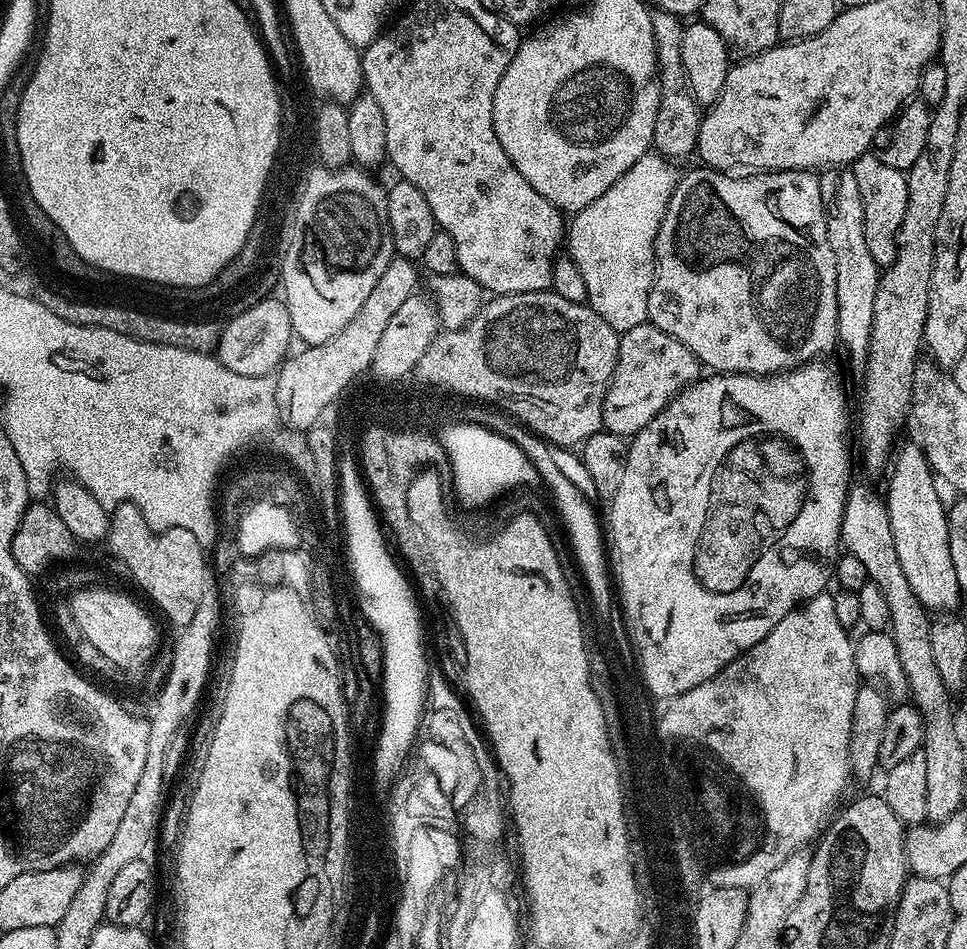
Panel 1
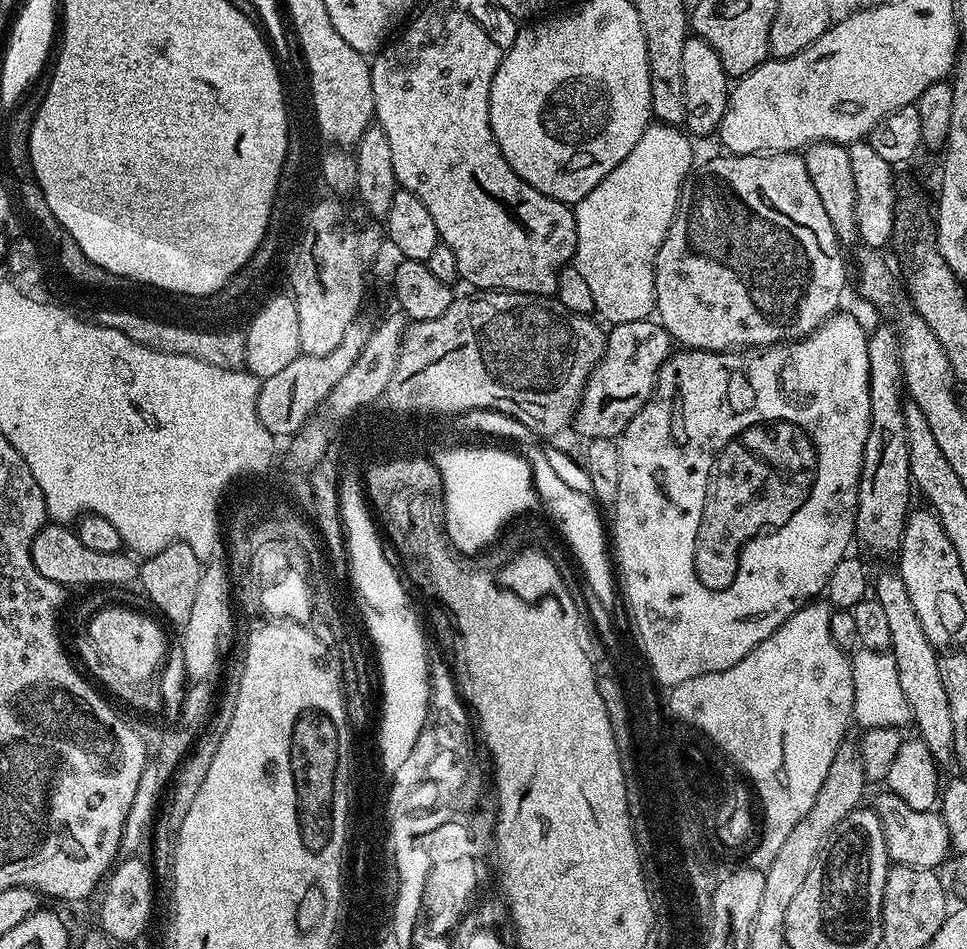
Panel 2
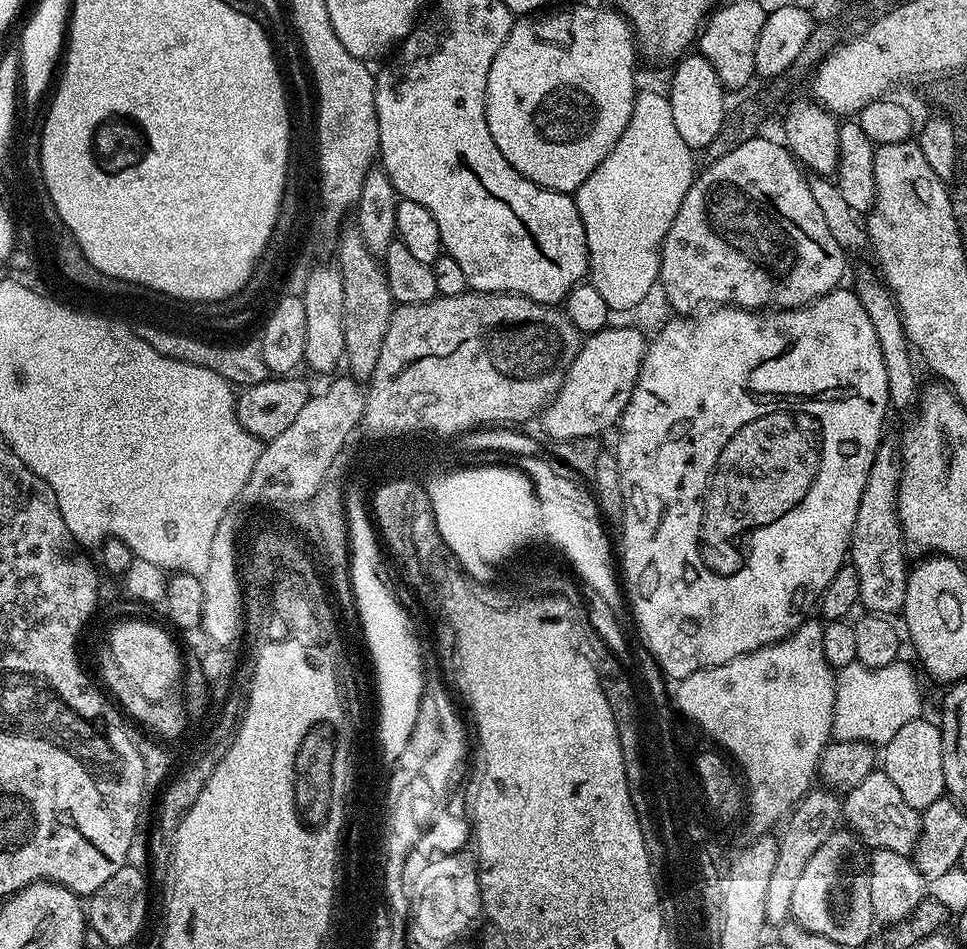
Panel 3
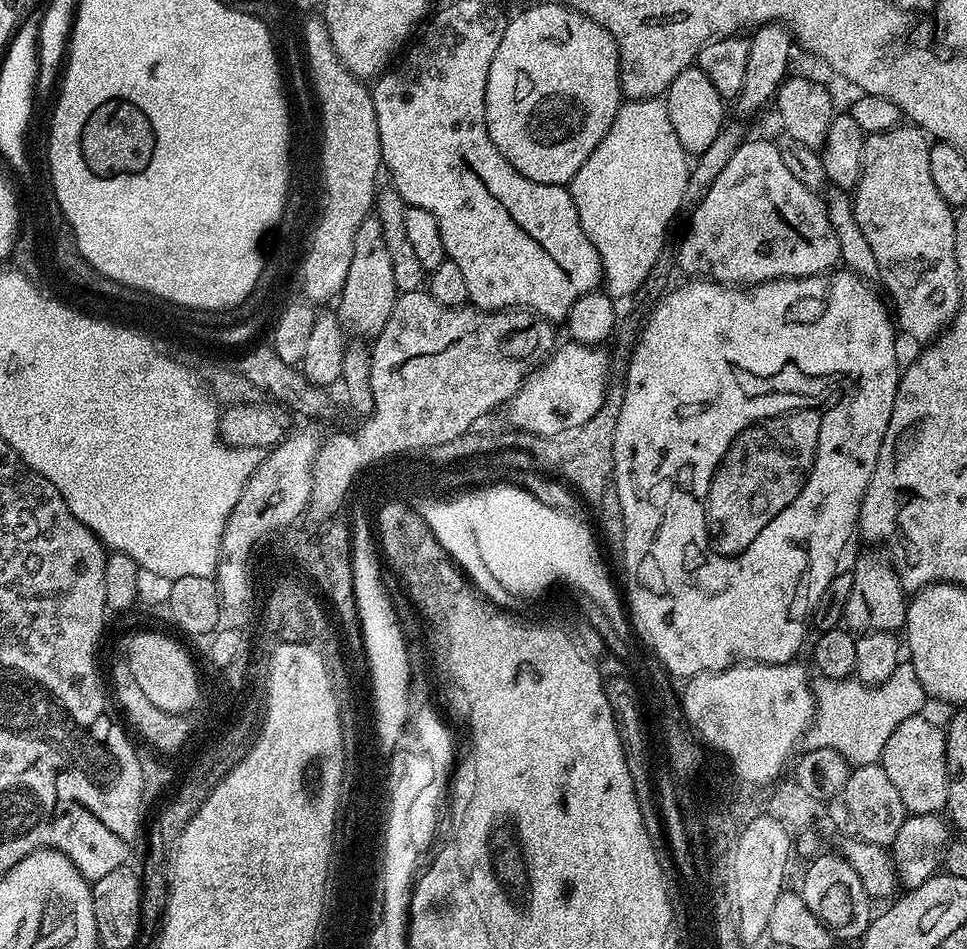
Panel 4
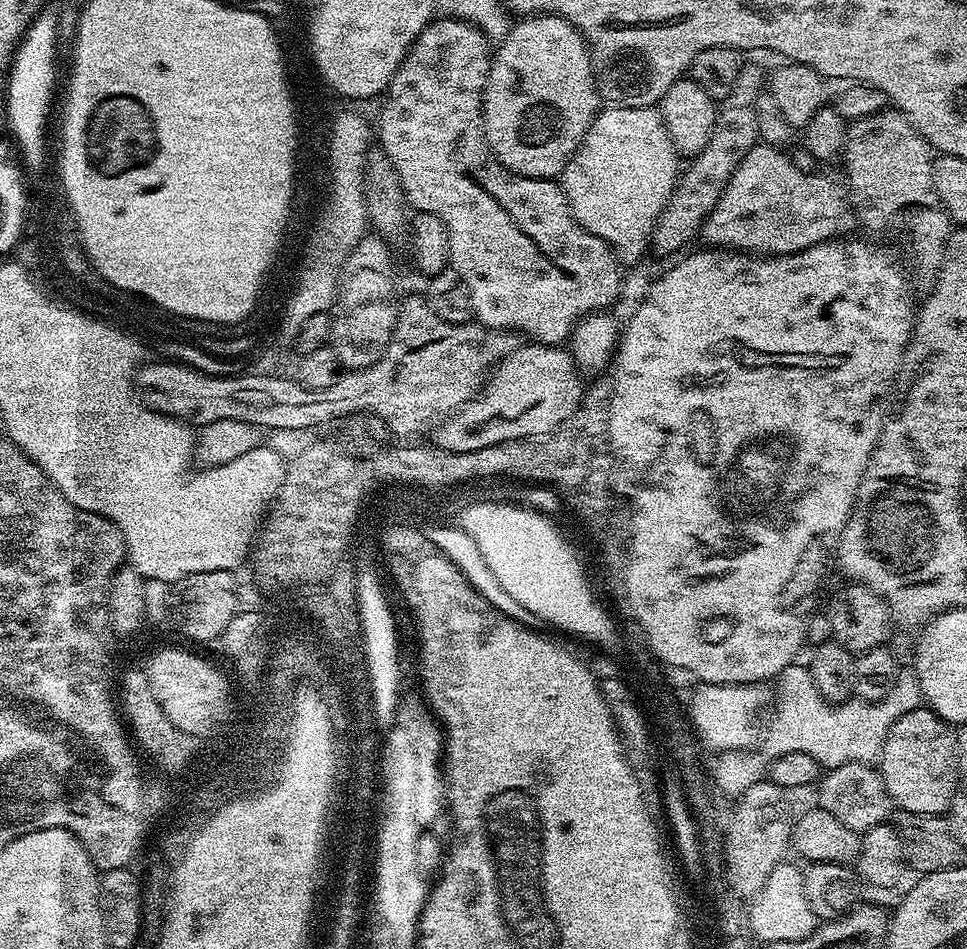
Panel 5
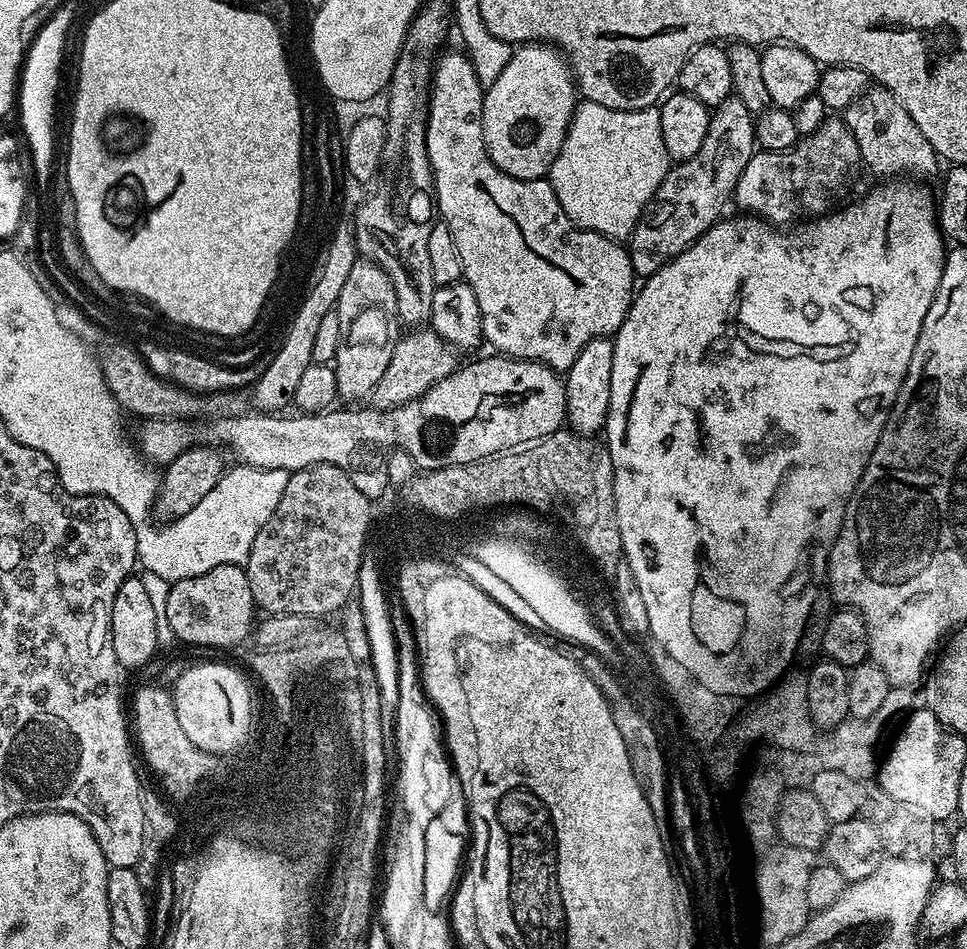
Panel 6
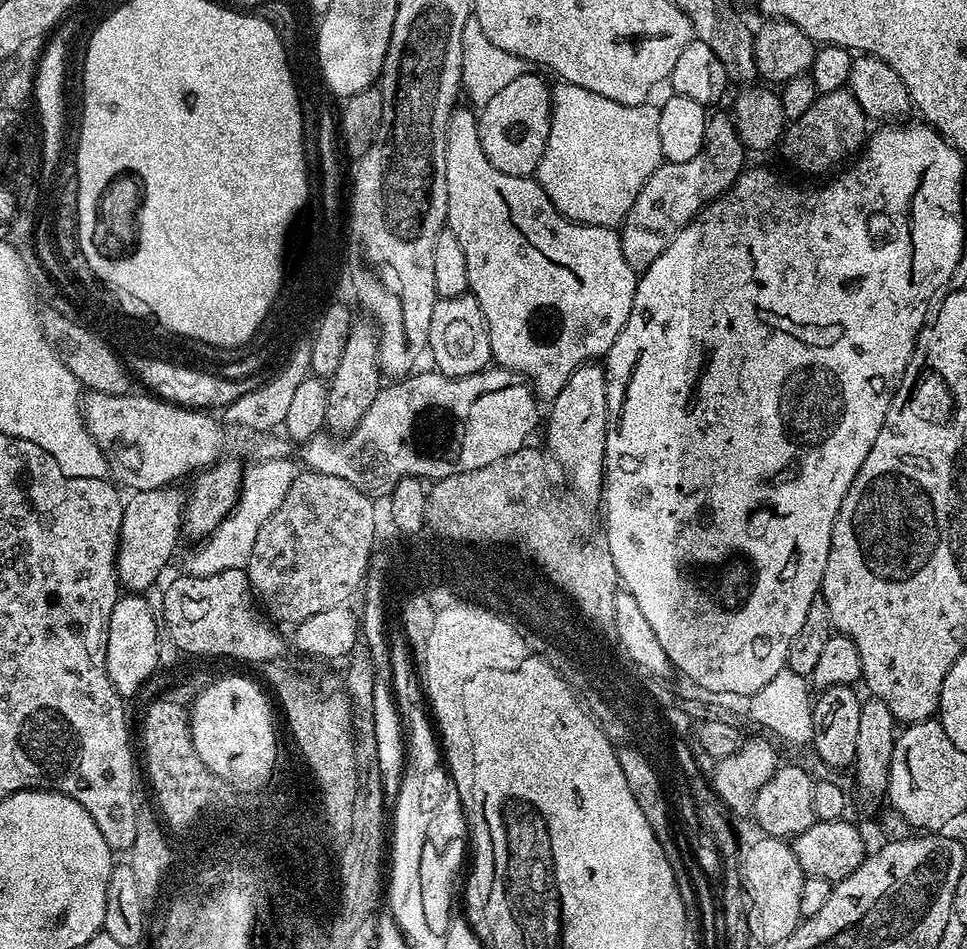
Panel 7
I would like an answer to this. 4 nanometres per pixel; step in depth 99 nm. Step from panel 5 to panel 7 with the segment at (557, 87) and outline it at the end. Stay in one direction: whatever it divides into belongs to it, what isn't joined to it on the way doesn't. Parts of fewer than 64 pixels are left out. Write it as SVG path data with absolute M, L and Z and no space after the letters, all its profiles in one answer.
M529 74L522 78L514 78L503 90L498 90L494 98L483 101L478 112L478 138L482 142L482 150L486 150L486 158L502 174L511 176L532 176L535 173L538 162L546 150L546 138L550 138L550 126L552 125L552 94L549 85L544 85L544 80L535 74Z

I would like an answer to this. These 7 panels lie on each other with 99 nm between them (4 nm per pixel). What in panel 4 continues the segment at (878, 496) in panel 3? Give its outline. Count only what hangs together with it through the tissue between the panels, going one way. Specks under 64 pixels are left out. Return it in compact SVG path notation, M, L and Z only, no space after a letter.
M868 550L856 560L856 565L850 568L852 585L850 598L846 598L843 623L853 633L862 632L895 632L899 633L906 622L908 605L906 589L900 585L894 566L887 555L880 550Z

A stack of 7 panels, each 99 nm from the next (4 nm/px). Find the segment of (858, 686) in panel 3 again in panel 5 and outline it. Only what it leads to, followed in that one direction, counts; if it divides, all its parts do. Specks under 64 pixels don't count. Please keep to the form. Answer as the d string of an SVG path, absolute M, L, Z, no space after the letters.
M800 662L786 665L779 676L775 677L775 684L774 707L770 719L772 736L780 740L780 752L810 754L810 758L819 762L824 770L850 762L872 764L879 761L884 752L884 743L888 741L890 726L894 726L902 714L910 714L910 710L921 707L922 704L920 683L912 670L901 671L890 694L875 702L849 698L843 704L832 704L824 700L822 694L818 694L818 686L814 686L810 670Z

